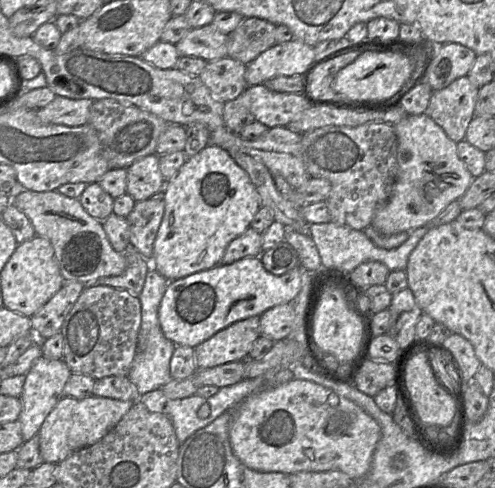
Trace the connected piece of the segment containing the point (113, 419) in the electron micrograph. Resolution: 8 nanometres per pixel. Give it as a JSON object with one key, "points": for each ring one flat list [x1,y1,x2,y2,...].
{"points":[[94,395,83,399,63,396,46,417,38,433,44,462,57,465,76,451,94,445,118,424,134,402]]}

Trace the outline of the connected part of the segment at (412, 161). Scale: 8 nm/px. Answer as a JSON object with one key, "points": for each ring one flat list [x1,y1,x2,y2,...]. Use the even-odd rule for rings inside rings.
{"points":[[426,113,406,115,394,126,398,144,397,177,388,199,380,205,373,216,371,225,383,235,394,235,413,231,419,227,431,226,433,220,453,201,459,200,474,180,457,153,457,143]]}

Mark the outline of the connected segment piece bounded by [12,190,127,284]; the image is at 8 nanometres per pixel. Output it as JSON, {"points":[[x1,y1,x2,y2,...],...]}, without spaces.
{"points":[[26,190,13,198,12,204,28,217,36,235,50,241,65,282,90,284,102,277,119,276,125,271,125,253,116,252,112,248,103,228,103,221,90,216,79,198,65,196,57,190]]}

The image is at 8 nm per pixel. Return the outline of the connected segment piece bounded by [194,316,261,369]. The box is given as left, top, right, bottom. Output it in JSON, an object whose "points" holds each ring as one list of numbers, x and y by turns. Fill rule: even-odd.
{"points":[[260,316,233,323,194,347,197,368,208,369,249,359,254,342,260,336]]}

